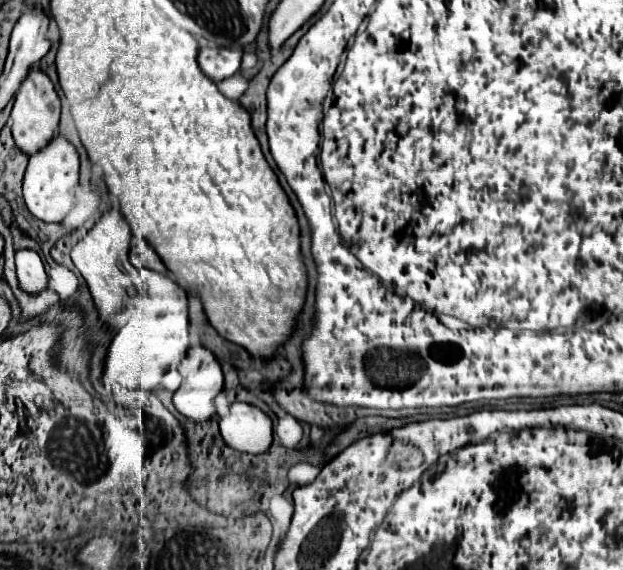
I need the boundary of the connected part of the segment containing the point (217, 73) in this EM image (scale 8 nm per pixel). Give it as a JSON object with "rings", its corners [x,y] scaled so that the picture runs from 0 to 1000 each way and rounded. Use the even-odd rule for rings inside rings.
{"rings":[[[334,81],[321,88],[318,112],[337,140],[353,144],[372,133],[385,119],[385,102],[388,102],[385,88],[372,88],[360,81]]]}

